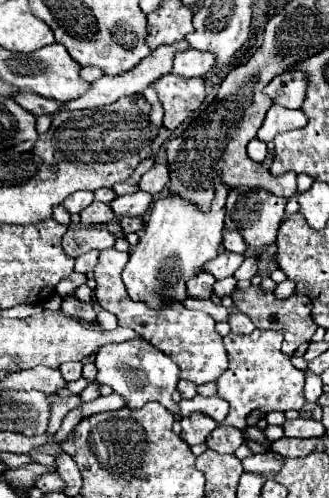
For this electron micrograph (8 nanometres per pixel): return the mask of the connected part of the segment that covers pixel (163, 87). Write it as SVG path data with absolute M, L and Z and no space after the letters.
M164 75L154 85L156 95L164 107L164 127L170 131L180 127L206 97L202 77L186 79L178 75Z

